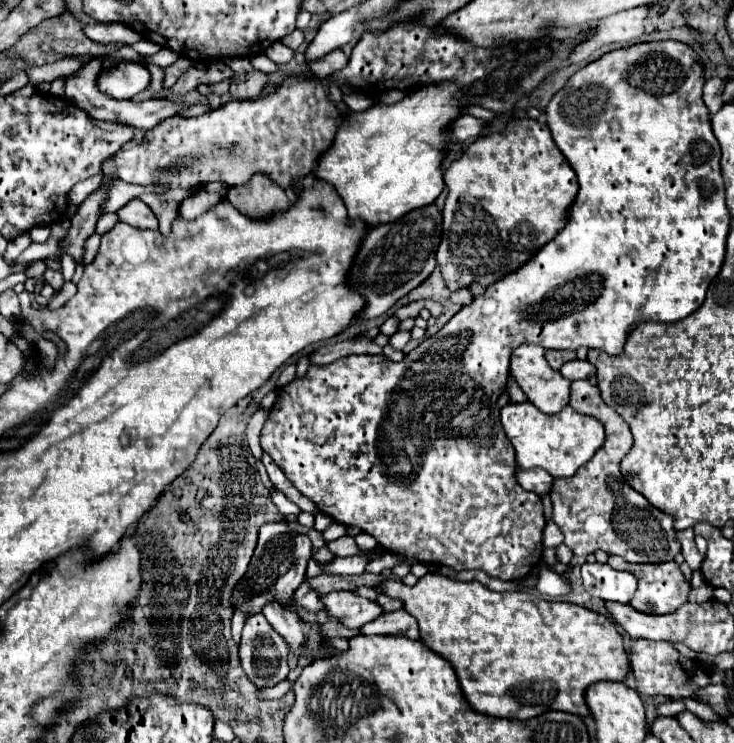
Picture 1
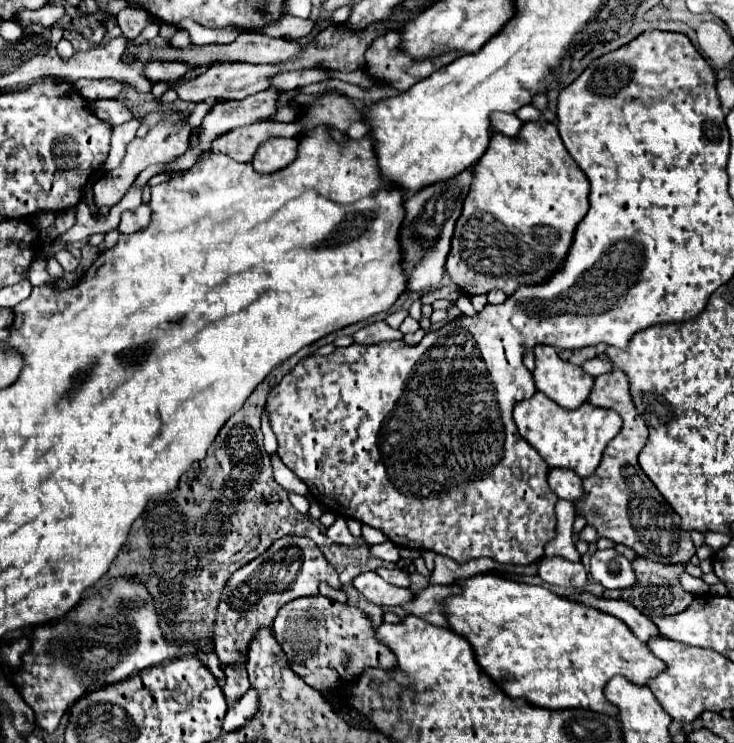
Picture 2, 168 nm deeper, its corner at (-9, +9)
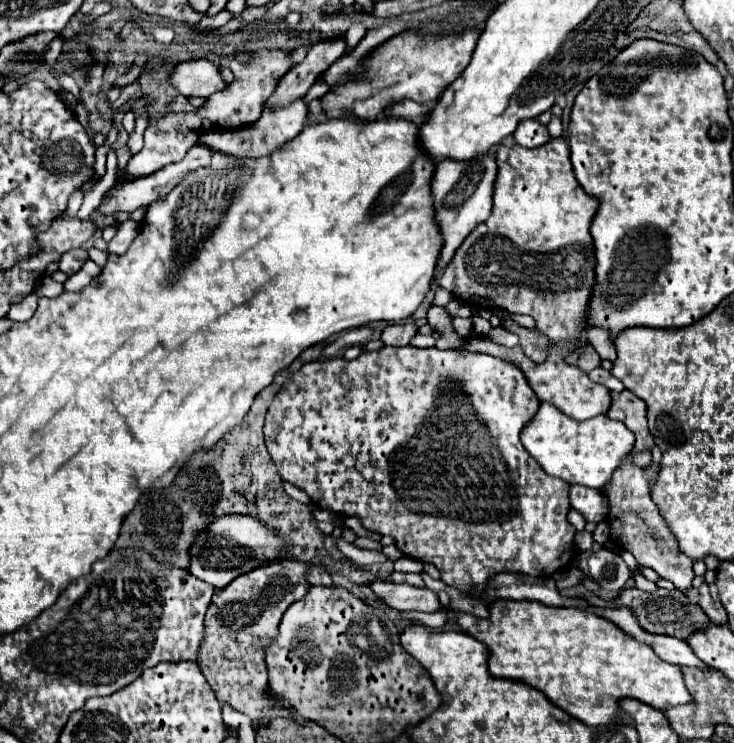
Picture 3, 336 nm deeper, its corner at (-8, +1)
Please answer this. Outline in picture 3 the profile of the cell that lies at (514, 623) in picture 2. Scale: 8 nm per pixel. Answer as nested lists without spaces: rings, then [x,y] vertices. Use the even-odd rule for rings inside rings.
[[[496,600],[488,606],[490,616],[478,618],[468,612],[456,612],[458,626],[480,640],[488,648],[488,668],[496,678],[506,678],[514,682],[530,684],[540,690],[554,706],[564,710],[566,714],[582,720],[590,726],[602,726],[610,722],[626,722],[626,714],[620,710],[618,702],[622,698],[636,698],[644,704],[650,704],[658,710],[688,704],[692,702],[682,672],[678,666],[660,660],[652,648],[646,644],[638,644],[630,636],[626,636],[616,624],[606,618],[600,618],[590,612],[582,612],[576,608],[544,608],[542,628],[534,628],[534,602],[528,600]]]

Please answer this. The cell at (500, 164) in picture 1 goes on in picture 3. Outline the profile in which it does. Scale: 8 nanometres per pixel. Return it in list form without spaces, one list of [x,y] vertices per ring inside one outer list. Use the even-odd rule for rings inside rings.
[[[550,138],[544,144],[544,148],[522,148],[518,144],[514,144],[514,146],[500,144],[496,148],[496,164],[498,164],[498,180],[494,182],[494,208],[492,208],[492,214],[486,222],[478,224],[466,236],[466,240],[460,244],[454,258],[450,260],[446,270],[442,272],[442,276],[438,280],[438,286],[452,292],[458,300],[468,304],[470,308],[480,308],[480,310],[502,308],[502,310],[508,310],[508,312],[514,312],[514,314],[528,314],[528,316],[534,318],[536,330],[546,334],[552,342],[560,342],[564,338],[580,336],[586,328],[586,302],[588,302],[588,298],[592,294],[592,286],[594,286],[594,248],[592,248],[592,238],[590,238],[590,222],[596,214],[598,202],[592,196],[588,196],[582,190],[582,186],[578,184],[578,180],[574,178],[572,164],[570,164],[570,150],[568,150],[568,144],[566,144],[564,138]]]

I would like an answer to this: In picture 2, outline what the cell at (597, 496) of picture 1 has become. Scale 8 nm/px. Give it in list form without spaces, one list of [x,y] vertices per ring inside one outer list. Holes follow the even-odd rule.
[[[613,370],[609,374],[595,378],[589,402],[593,406],[613,408],[621,414],[625,424],[621,432],[609,442],[607,452],[603,454],[603,460],[595,474],[583,480],[585,498],[579,500],[579,504],[575,504],[577,514],[585,516],[587,524],[595,526],[599,536],[629,546],[639,556],[645,556],[661,564],[687,564],[695,554],[695,546],[689,534],[681,528],[681,518],[663,500],[655,484],[651,484],[651,480],[645,476],[637,462],[639,452],[647,444],[649,430],[645,426],[645,420],[635,410],[627,376],[621,370]]]

